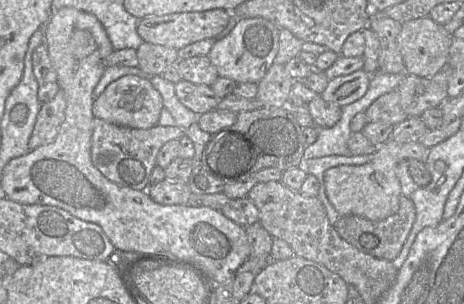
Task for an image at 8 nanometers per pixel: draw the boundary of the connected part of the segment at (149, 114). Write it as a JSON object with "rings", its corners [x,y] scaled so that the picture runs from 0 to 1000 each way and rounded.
{"rings":[[[269,247],[237,273],[222,306],[203,329],[198,372],[205,388],[263,418],[321,424],[341,408],[351,355],[345,306],[319,260],[293,247]]]}

